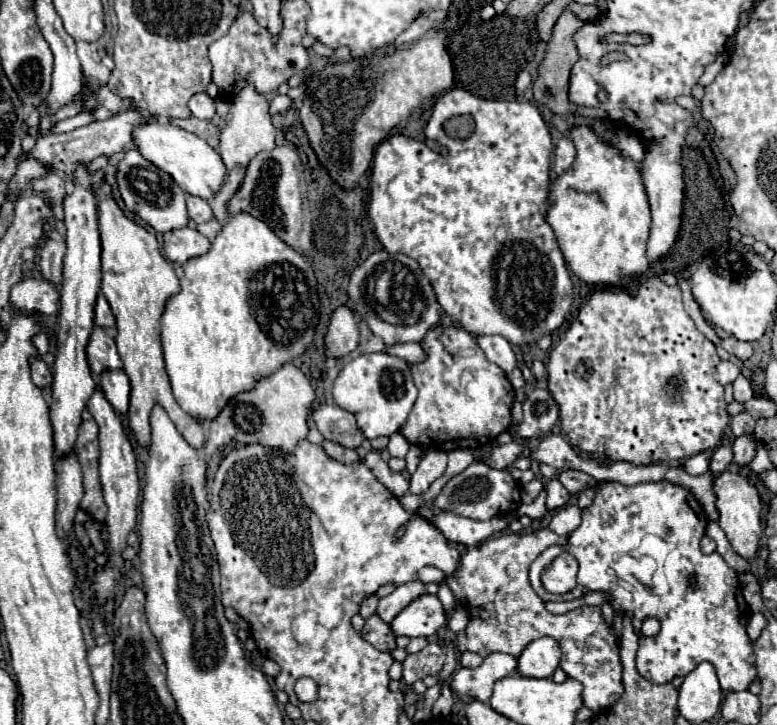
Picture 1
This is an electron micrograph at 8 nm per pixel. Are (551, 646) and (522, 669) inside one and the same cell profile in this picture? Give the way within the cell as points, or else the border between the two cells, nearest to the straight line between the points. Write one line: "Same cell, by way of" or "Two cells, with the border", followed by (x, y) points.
Same cell, by way of (544, 645)

